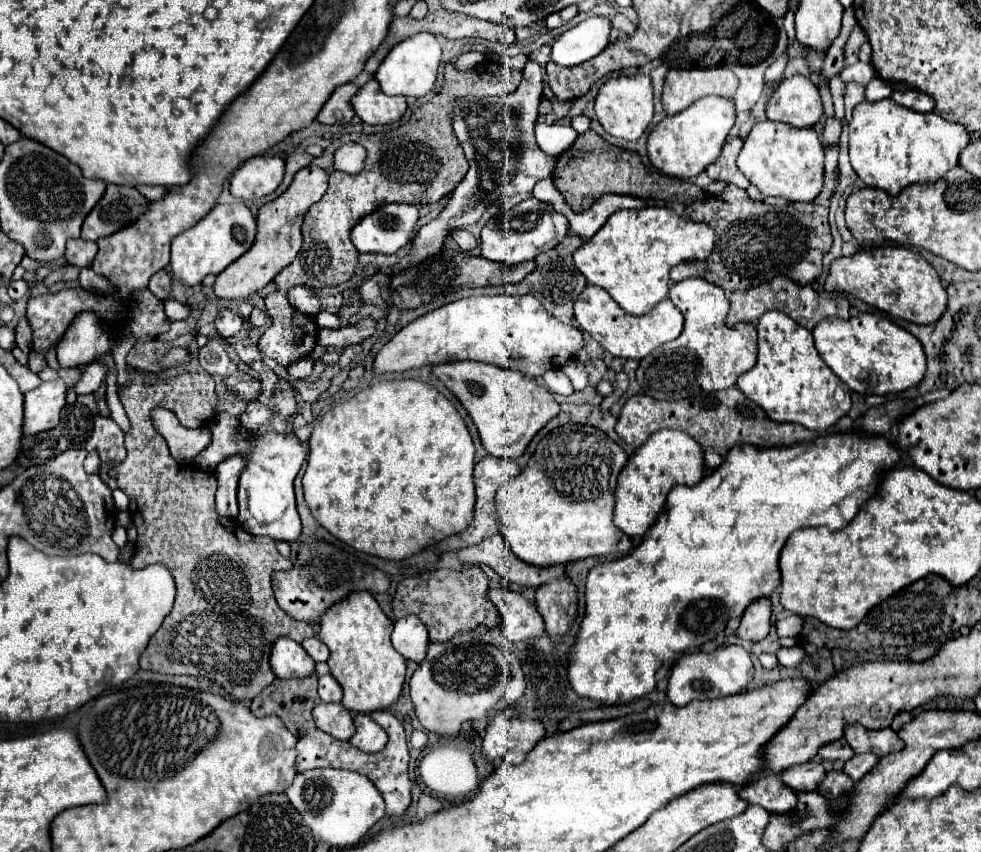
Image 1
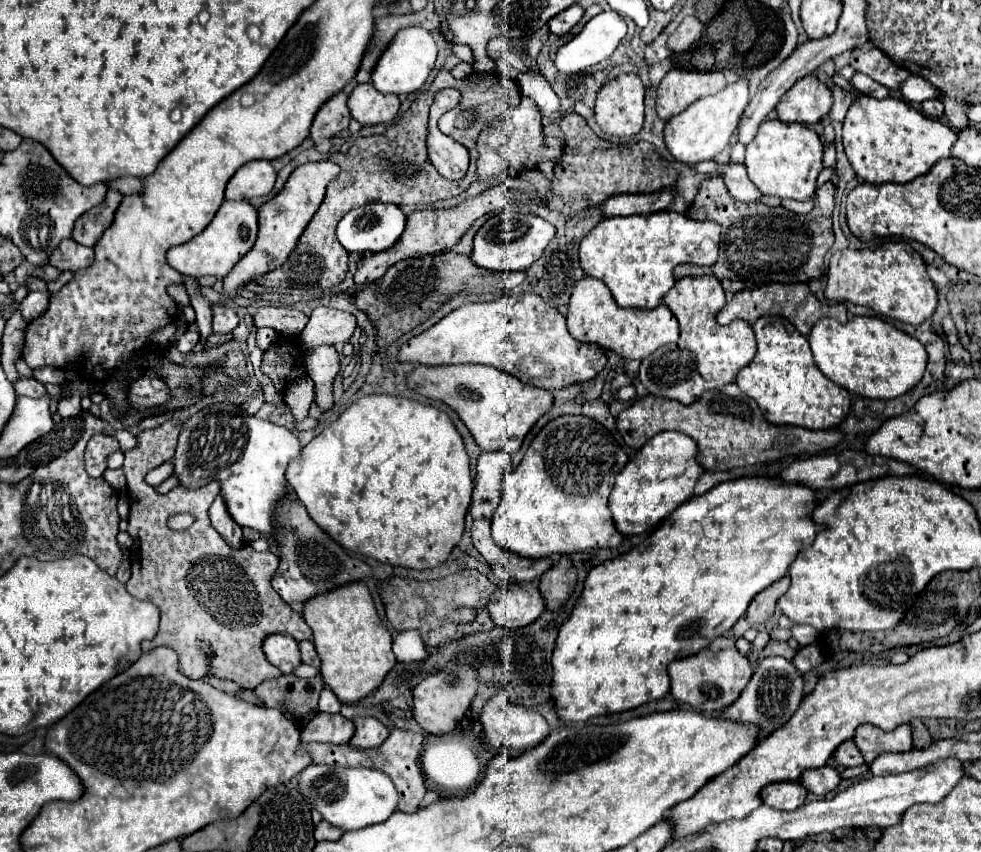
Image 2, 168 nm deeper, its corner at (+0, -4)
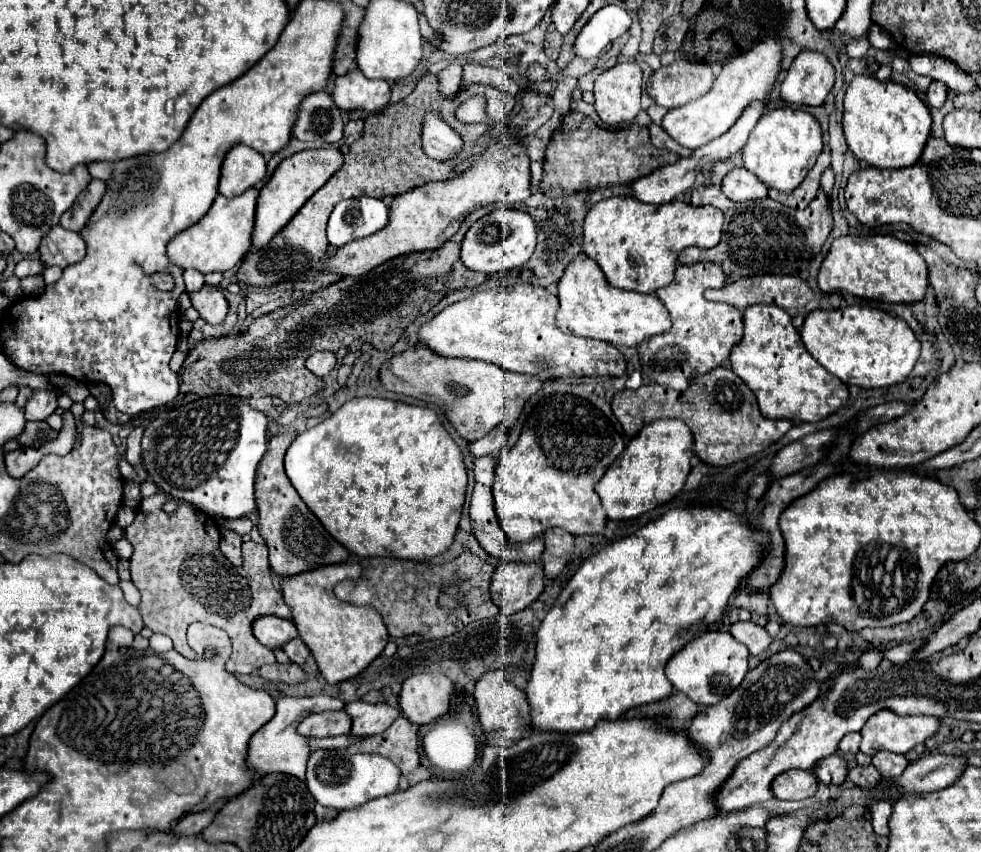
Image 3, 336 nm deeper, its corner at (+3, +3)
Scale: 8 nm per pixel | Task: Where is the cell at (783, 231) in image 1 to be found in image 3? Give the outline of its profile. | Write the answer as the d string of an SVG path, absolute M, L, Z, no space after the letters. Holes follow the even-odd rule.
M726 163L722 167L712 169L712 183L708 187L696 187L692 191L692 205L716 205L724 213L724 231L722 241L712 247L710 251L688 247L680 253L678 261L682 265L692 265L704 259L710 259L710 263L718 263L728 281L738 281L740 277L752 277L756 273L784 273L784 275L798 275L800 267L810 261L812 253L820 253L822 243L826 241L830 229L832 229L832 215L830 215L830 203L824 191L820 189L814 201L802 211L794 213L790 207L780 205L772 199L760 199L760 201L744 201L734 203L722 193L722 177L726 171L730 171Z

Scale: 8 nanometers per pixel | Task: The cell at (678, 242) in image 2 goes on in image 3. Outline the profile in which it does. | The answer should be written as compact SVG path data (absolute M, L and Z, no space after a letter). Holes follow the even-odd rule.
M612 197L598 201L584 221L582 251L594 259L608 283L618 289L654 293L674 279L678 253L686 247L716 247L722 233L724 215L714 205L694 207L686 201L662 205L642 203L636 197Z

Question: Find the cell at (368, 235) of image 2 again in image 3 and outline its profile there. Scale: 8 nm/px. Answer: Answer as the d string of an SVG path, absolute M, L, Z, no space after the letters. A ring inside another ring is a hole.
M356 197L340 201L330 213L328 241L334 247L342 247L348 241L356 241L380 231L388 223L388 207L380 199Z

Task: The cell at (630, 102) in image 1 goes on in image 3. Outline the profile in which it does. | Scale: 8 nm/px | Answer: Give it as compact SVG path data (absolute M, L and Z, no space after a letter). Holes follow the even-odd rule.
M636 61L616 63L596 79L594 95L594 107L606 125L630 123L640 111L640 65Z

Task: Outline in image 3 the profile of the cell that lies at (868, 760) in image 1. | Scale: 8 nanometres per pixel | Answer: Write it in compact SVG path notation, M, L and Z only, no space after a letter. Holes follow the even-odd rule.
M880 751L872 757L872 765L880 771L882 777L898 777L908 767L908 759L904 755Z

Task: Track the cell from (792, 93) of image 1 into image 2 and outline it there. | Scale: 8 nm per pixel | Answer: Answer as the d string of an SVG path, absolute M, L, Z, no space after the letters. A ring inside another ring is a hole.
M807 74L797 80L777 104L777 118L785 124L815 124L831 110L831 90L817 80L817 76Z

